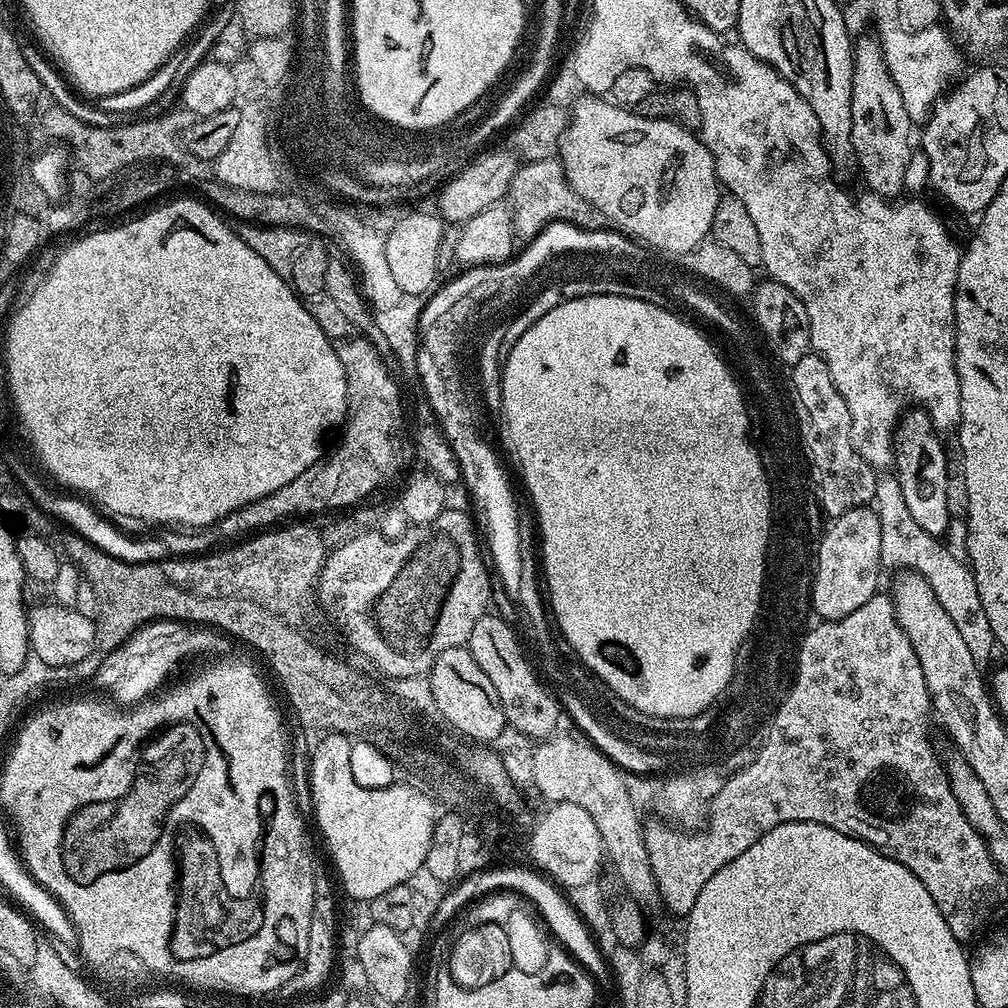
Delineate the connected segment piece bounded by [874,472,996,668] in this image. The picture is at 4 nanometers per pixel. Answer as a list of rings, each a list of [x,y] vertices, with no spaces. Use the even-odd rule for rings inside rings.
[[[884,472],[877,477],[874,507],[881,523],[881,565],[887,569],[890,567],[891,570],[907,570],[922,574],[934,590],[935,597],[942,603],[943,609],[953,619],[958,634],[964,639],[974,657],[974,662],[981,668],[985,667],[996,643],[969,565],[962,560],[960,562],[946,545],[940,544],[944,542],[941,542],[939,537],[926,533],[926,530],[914,521],[906,502],[903,501],[902,486],[898,485],[893,473]]]

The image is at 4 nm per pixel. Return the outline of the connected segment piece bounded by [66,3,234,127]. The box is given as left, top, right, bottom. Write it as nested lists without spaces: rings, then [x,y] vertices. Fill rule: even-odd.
[[[231,3],[222,5],[216,13],[214,12],[215,11],[211,13],[211,16],[213,15],[212,21],[210,21],[210,16],[207,23],[205,23],[203,27],[191,37],[190,43],[187,47],[179,53],[178,59],[175,61],[175,64],[177,63],[176,69],[172,72],[172,81],[170,81],[169,84],[149,102],[149,104],[144,104],[141,108],[132,108],[129,112],[107,112],[104,108],[96,108],[100,106],[89,102],[87,99],[81,98],[75,91],[72,91],[68,96],[68,98],[70,98],[70,106],[68,106],[66,112],[69,113],[71,117],[78,118],[78,121],[85,123],[86,126],[120,127],[130,126],[131,124],[136,123],[147,124],[173,111],[180,100],[180,91],[186,86],[186,78],[190,78],[190,74],[194,74],[194,70],[198,70],[198,66],[203,64],[205,60],[209,59],[213,46],[218,42],[218,38],[222,38],[223,31],[226,29],[226,24],[230,22],[234,16],[234,8]]]

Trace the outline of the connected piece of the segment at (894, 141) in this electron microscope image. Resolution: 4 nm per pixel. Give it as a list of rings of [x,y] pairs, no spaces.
[[[868,35],[859,37],[858,50],[852,53],[852,145],[859,175],[868,179],[867,187],[878,196],[896,198],[904,187],[910,155],[910,121],[906,102],[900,100],[898,86],[892,83],[890,70],[884,67],[882,46],[875,35]]]

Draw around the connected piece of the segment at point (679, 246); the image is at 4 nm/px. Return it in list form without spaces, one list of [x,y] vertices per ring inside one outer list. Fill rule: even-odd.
[[[586,94],[582,98],[572,104],[568,129],[560,140],[558,153],[559,162],[564,167],[572,189],[582,194],[588,204],[598,207],[600,176],[632,178],[632,216],[640,216],[640,232],[644,232],[644,240],[669,246],[676,253],[687,256],[688,252],[709,239],[714,210],[718,210],[722,195],[722,185],[716,178],[714,158],[703,139],[693,129],[684,128],[671,118],[642,118],[596,94]]]

